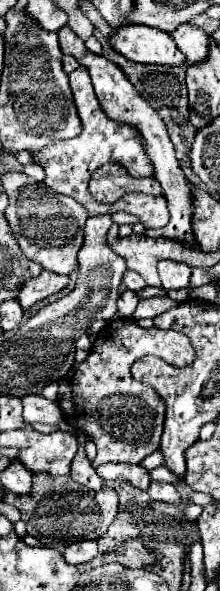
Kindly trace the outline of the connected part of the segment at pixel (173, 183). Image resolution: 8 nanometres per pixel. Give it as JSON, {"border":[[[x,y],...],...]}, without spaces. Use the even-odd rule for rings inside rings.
{"border":[[[64,26],[64,30],[58,30],[58,36],[60,36],[60,46],[62,46],[62,52],[64,54],[72,54],[80,64],[84,64],[90,72],[90,78],[92,78],[92,84],[94,84],[94,90],[96,90],[96,96],[102,104],[104,110],[108,110],[108,114],[112,114],[114,120],[122,120],[122,122],[128,122],[132,126],[136,126],[140,130],[140,134],[144,136],[144,150],[146,154],[150,154],[152,158],[152,164],[156,168],[156,180],[162,184],[162,190],[164,190],[164,196],[168,200],[168,210],[170,210],[170,222],[162,228],[162,230],[146,230],[144,234],[150,236],[150,238],[172,238],[172,240],[178,240],[178,242],[186,242],[190,246],[196,246],[196,240],[194,240],[194,234],[192,234],[192,216],[194,216],[194,194],[192,194],[192,186],[188,182],[188,178],[184,176],[178,160],[176,160],[176,150],[170,142],[170,136],[166,132],[166,126],[164,126],[164,120],[156,114],[156,110],[152,110],[152,106],[136,92],[134,84],[128,80],[128,76],[120,70],[120,66],[116,66],[114,62],[106,60],[104,56],[96,56],[92,54],[84,42],[70,30],[70,26]]]}

